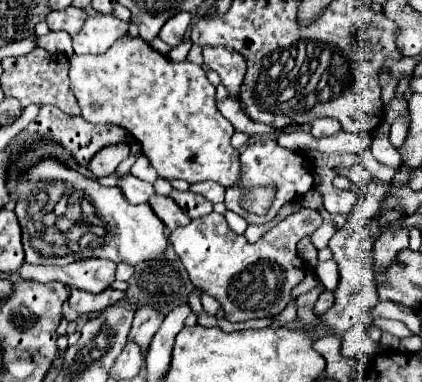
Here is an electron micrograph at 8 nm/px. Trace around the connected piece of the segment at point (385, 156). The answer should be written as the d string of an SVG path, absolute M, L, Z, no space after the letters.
M385 121L379 129L377 129L377 135L373 139L373 145L371 145L371 153L373 157L383 163L383 165L391 165L391 167L399 167L399 151L391 145L389 141L389 123Z

